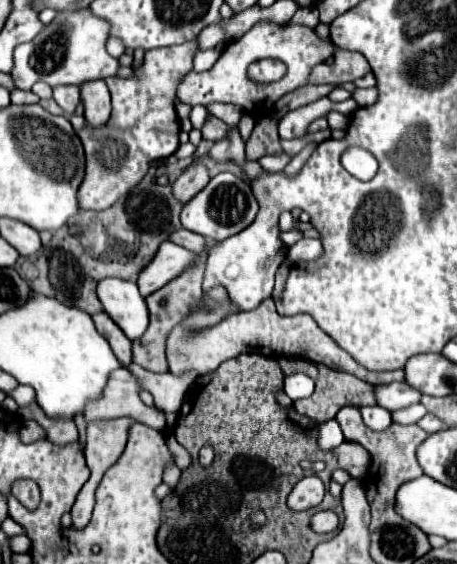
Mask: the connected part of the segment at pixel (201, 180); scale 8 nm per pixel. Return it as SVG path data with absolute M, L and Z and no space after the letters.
M196 165L186 169L174 183L172 183L172 193L180 203L188 203L196 193L200 193L208 185L210 177L204 165Z

